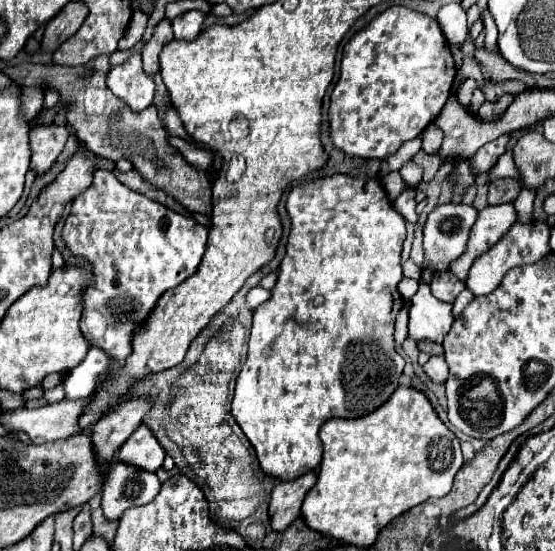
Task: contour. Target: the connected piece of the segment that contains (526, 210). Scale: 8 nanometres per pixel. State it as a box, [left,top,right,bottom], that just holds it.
[513,187,535,225]

